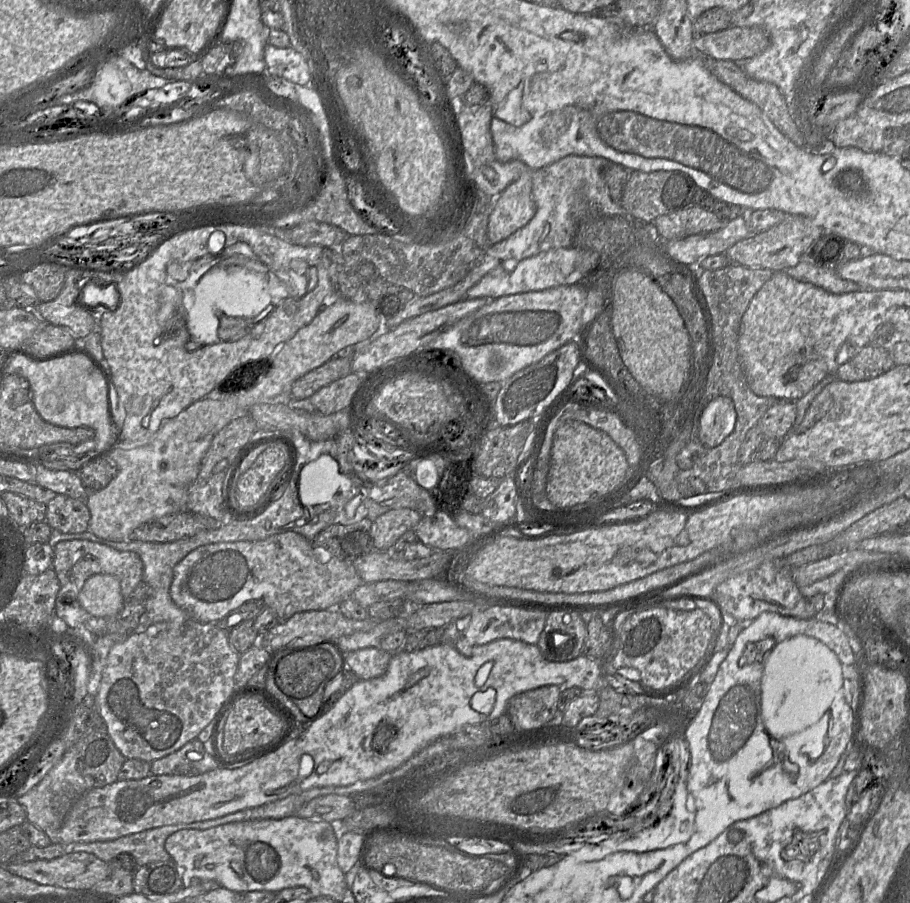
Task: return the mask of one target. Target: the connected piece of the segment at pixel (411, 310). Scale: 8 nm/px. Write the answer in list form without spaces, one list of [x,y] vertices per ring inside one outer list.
[[[568,155],[544,168],[532,171],[532,196],[537,206],[533,218],[508,238],[490,245],[482,261],[463,280],[431,295],[415,295],[403,309],[383,323],[382,329],[393,329],[408,319],[464,299],[467,291],[496,267],[513,270],[525,258],[554,248],[572,247],[577,222],[586,212],[599,212],[605,216],[627,216],[626,210],[611,199],[604,180],[603,172],[610,163],[602,157]]]

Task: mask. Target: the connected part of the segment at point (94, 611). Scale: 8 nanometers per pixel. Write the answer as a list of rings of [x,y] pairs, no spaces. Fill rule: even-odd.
[[[112,574],[89,577],[79,592],[79,603],[95,617],[118,616],[125,605],[119,579]]]

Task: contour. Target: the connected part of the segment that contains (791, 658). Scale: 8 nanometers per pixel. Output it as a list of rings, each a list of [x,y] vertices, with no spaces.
[[[796,635],[786,639],[776,645],[770,651],[763,651],[764,670],[761,678],[761,713],[762,721],[767,732],[775,739],[783,739],[793,734],[799,733],[808,727],[816,724],[829,709],[835,695],[843,687],[842,666],[837,655],[821,641],[806,635]]]

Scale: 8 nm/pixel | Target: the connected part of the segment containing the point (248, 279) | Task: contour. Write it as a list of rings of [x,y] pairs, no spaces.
[[[232,257],[220,260],[205,273],[195,287],[183,289],[181,293],[181,314],[186,320],[189,341],[186,350],[195,351],[197,344],[214,344],[221,340],[218,330],[221,315],[253,318],[269,304],[278,303],[289,297],[285,284],[273,272],[252,272],[241,265],[233,264]]]

